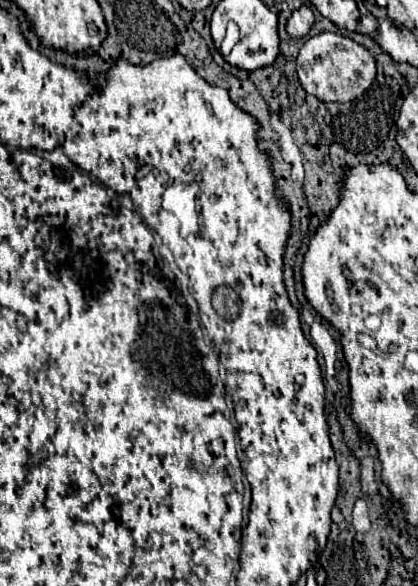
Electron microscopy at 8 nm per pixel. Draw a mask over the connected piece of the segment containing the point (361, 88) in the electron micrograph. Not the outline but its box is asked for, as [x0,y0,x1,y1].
[296,32,376,102]

